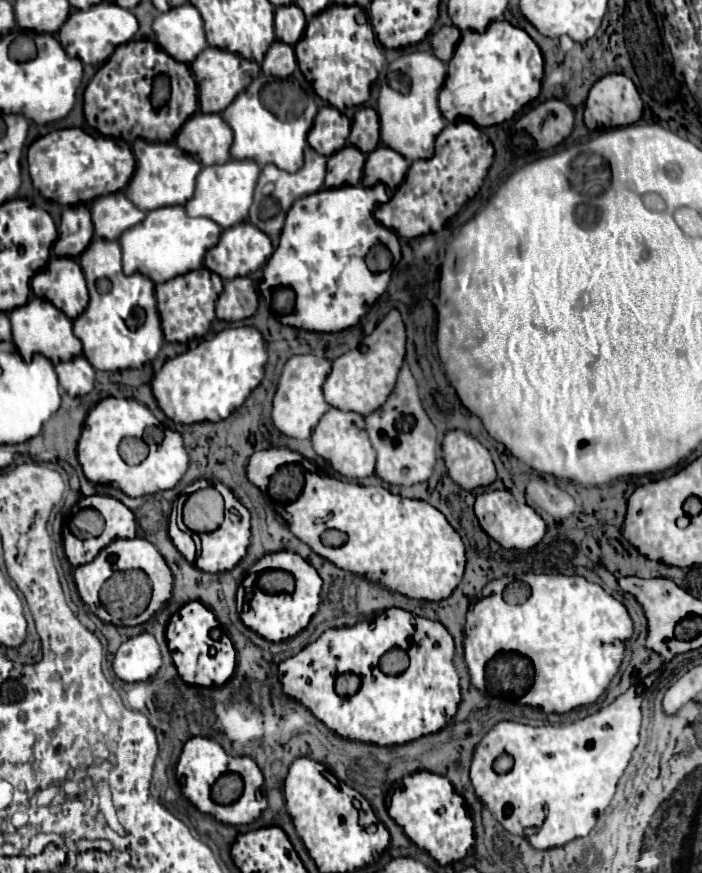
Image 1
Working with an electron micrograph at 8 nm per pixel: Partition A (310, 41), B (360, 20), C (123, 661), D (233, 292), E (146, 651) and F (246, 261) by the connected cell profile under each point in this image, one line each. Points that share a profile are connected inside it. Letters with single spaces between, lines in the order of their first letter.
A B
C E
D
F

